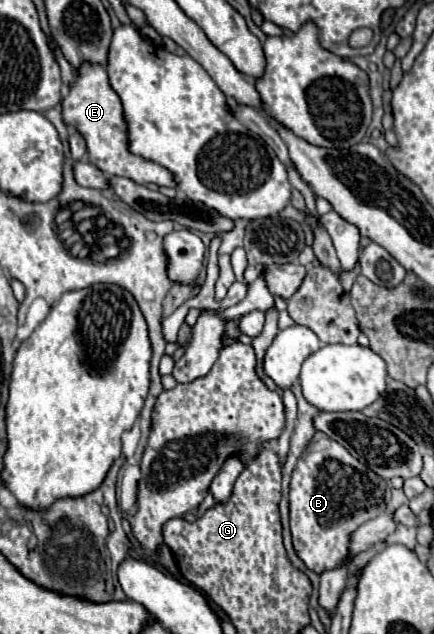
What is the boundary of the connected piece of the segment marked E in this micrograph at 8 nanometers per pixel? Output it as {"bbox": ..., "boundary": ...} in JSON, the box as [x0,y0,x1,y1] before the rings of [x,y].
{"bbox":[62,62,174,186],"boundary":[[[82,62],[74,70],[74,82],[68,88],[68,94],[62,98],[62,120],[66,126],[72,126],[86,140],[90,162],[110,176],[124,176],[136,184],[158,184],[158,186],[174,186],[174,178],[170,172],[154,162],[146,162],[128,152],[126,140],[126,124],[122,118],[122,104],[118,94],[114,94],[106,70],[100,64]]]}

